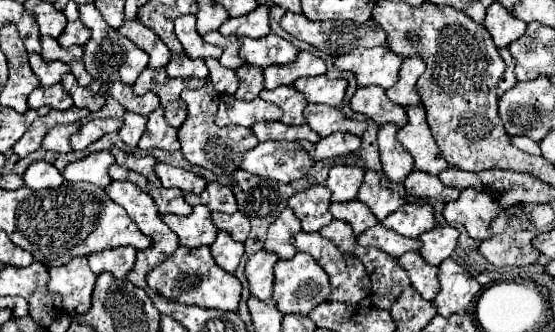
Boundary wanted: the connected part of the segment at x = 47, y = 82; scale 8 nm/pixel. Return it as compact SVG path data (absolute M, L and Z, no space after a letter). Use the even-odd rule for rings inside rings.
M30 53L30 67L40 79L40 87L50 87L60 83L60 77L70 71L70 65L62 61L44 61L38 53Z

